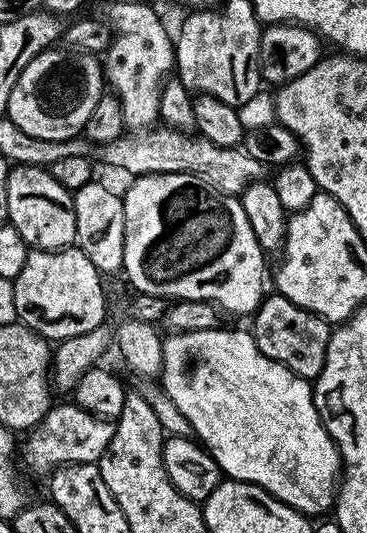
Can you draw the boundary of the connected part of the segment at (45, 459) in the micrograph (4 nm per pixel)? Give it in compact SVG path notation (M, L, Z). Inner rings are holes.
M75 402L54 403L47 415L24 437L25 449L19 456L33 472L52 473L55 466L62 464L97 464L107 450L113 437L114 421L83 410Z

